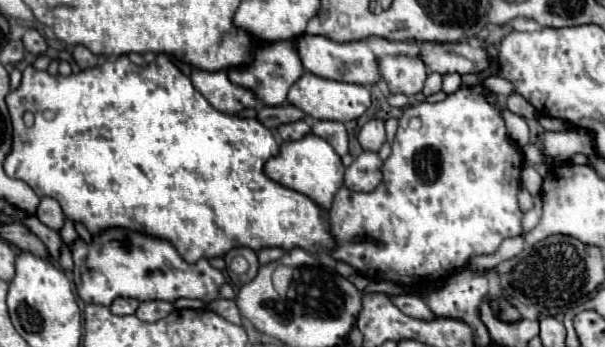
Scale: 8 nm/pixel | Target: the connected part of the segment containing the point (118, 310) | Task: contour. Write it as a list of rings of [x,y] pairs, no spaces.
[[[117,298],[117,300],[113,300],[113,304],[109,308],[113,314],[125,316],[125,314],[135,314],[137,306],[139,306],[139,302],[135,298]]]

